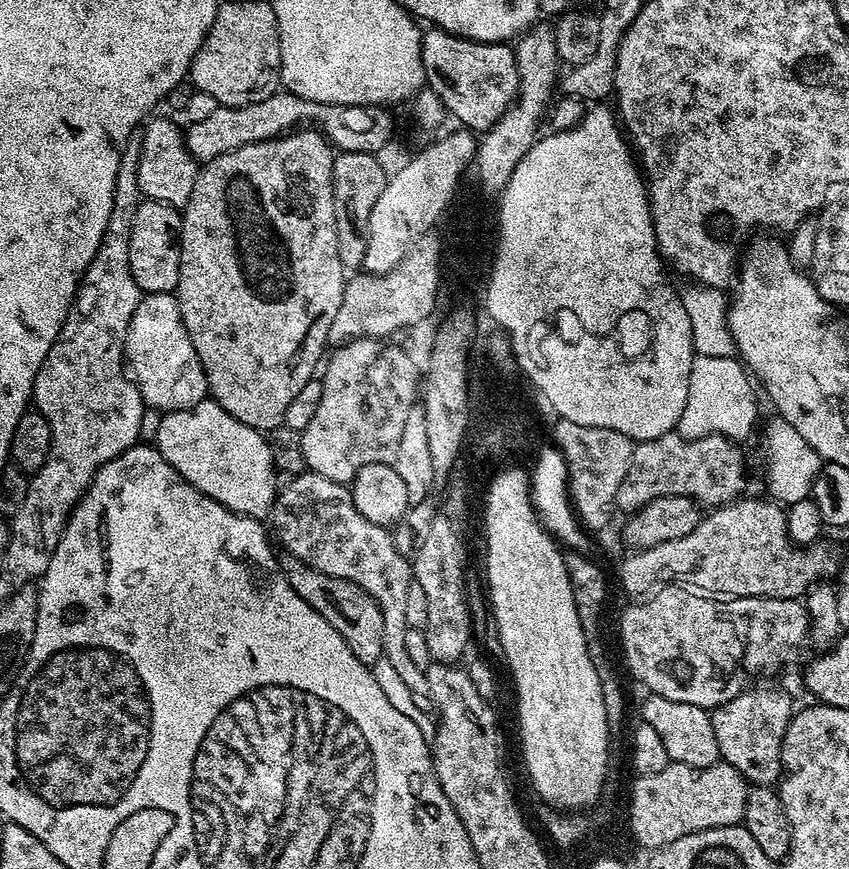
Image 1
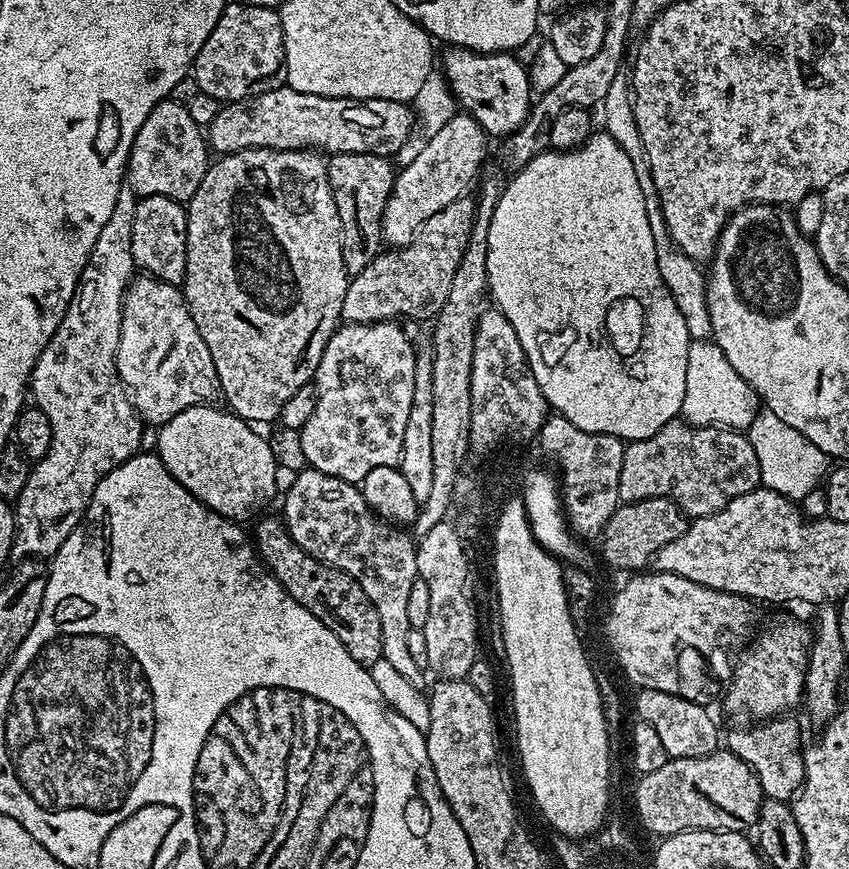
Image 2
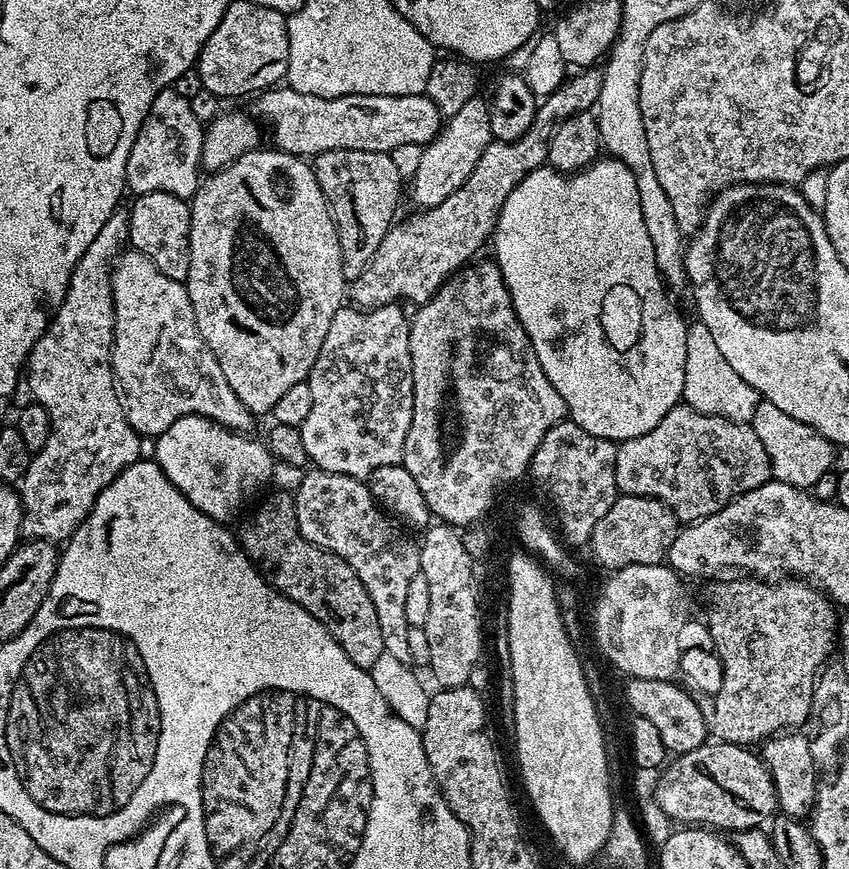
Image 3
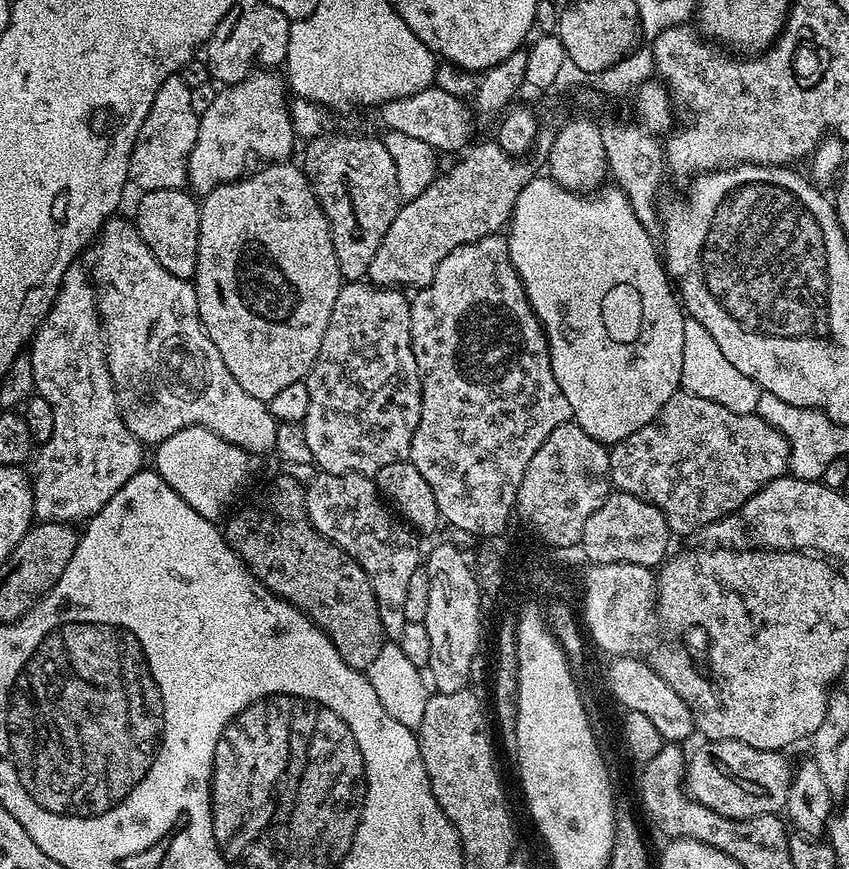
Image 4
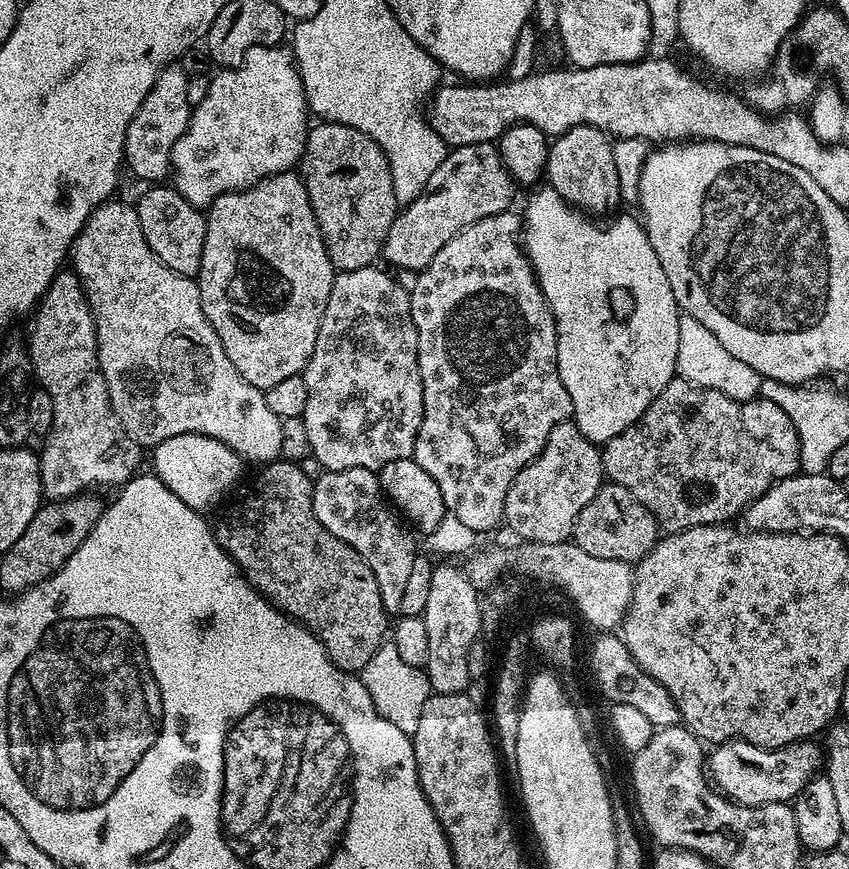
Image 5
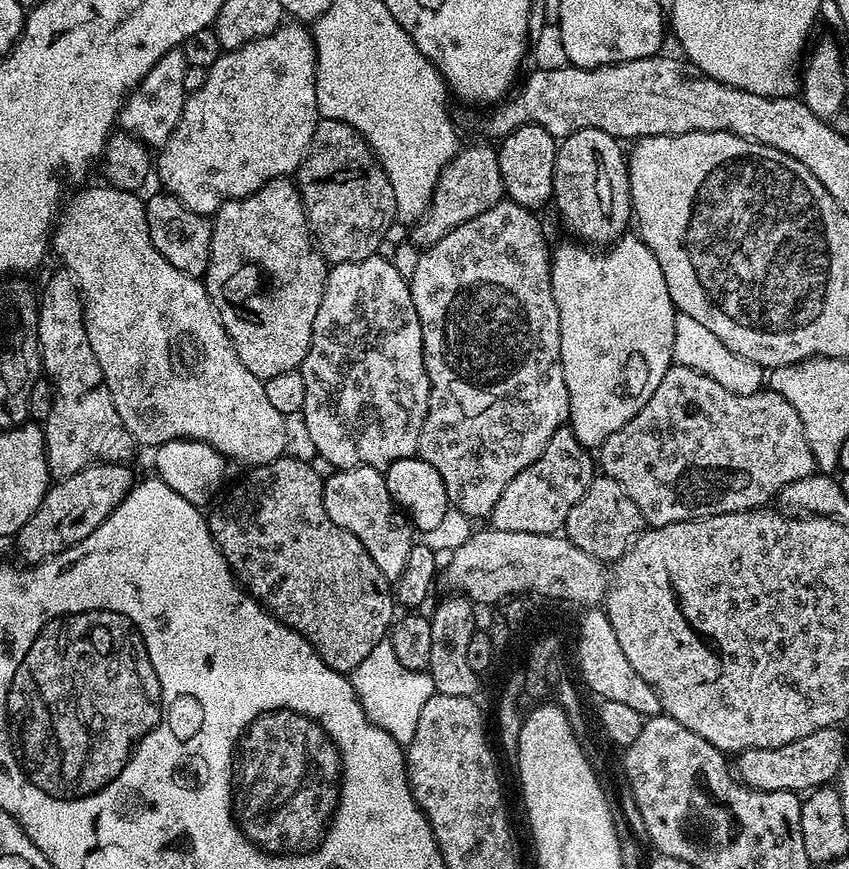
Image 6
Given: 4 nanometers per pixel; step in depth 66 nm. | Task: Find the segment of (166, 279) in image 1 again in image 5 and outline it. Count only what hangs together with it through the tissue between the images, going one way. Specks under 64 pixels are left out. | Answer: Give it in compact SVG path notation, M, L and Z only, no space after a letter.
M148 186L140 196L140 201L135 201L134 207L138 214L138 222L142 226L142 234L150 246L150 250L170 270L183 276L199 277L202 266L202 246L206 242L206 216L199 208L195 208L182 194L172 186Z

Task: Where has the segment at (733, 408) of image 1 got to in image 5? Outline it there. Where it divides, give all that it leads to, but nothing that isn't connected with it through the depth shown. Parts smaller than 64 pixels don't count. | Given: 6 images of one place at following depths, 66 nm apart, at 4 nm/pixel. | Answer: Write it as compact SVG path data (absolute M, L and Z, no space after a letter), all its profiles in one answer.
M681 315L678 322L678 362L676 376L706 390L718 390L718 394L726 394L726 398L735 400L755 400L760 396L761 377L746 362L734 358L698 318Z

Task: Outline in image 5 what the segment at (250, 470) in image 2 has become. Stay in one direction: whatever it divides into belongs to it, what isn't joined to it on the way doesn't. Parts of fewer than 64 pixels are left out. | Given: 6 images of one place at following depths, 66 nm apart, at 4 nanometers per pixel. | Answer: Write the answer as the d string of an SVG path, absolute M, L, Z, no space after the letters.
M178 434L174 438L166 438L166 442L155 445L151 452L151 471L171 492L178 494L178 498L182 498L186 506L190 506L201 514L207 513L207 508L214 507L232 487L235 489L241 483L240 475L246 468L244 459L234 450L230 450L230 446L202 434Z

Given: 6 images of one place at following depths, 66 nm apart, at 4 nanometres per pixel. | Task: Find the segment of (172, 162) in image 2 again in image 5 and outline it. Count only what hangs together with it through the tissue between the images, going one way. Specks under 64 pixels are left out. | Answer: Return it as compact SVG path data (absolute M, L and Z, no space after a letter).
M179 63L166 66L154 82L150 94L138 106L138 112L126 130L124 159L126 168L144 182L164 182L169 179L172 170L172 151L174 142L182 138L186 126L192 117L194 105L186 102L186 82L188 75L183 72Z

